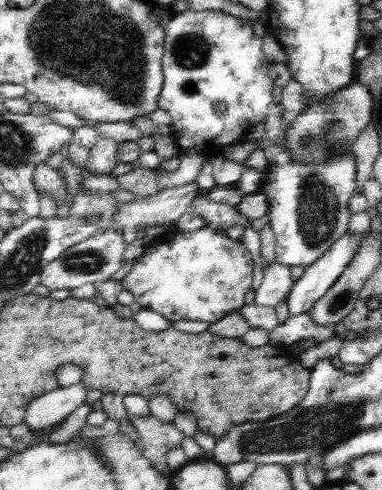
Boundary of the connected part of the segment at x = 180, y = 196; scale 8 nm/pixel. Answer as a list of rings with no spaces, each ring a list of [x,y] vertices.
[[[195,180],[119,205],[118,221],[123,225],[123,240],[131,243],[142,228],[177,223],[187,213],[187,206],[197,197],[198,189]]]

